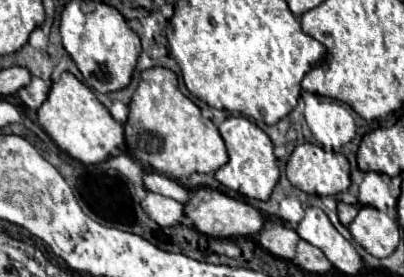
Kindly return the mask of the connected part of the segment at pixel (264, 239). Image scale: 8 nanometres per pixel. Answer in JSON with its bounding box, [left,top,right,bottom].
[258,223,300,259]

